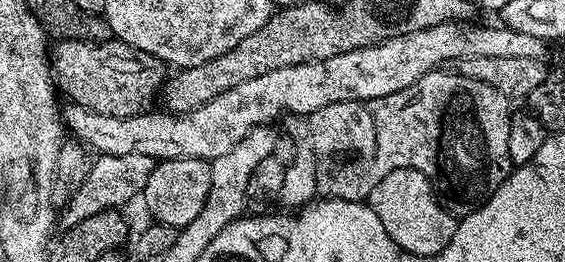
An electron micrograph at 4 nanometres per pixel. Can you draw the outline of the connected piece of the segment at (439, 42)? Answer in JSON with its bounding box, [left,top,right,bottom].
[62,21,549,163]

